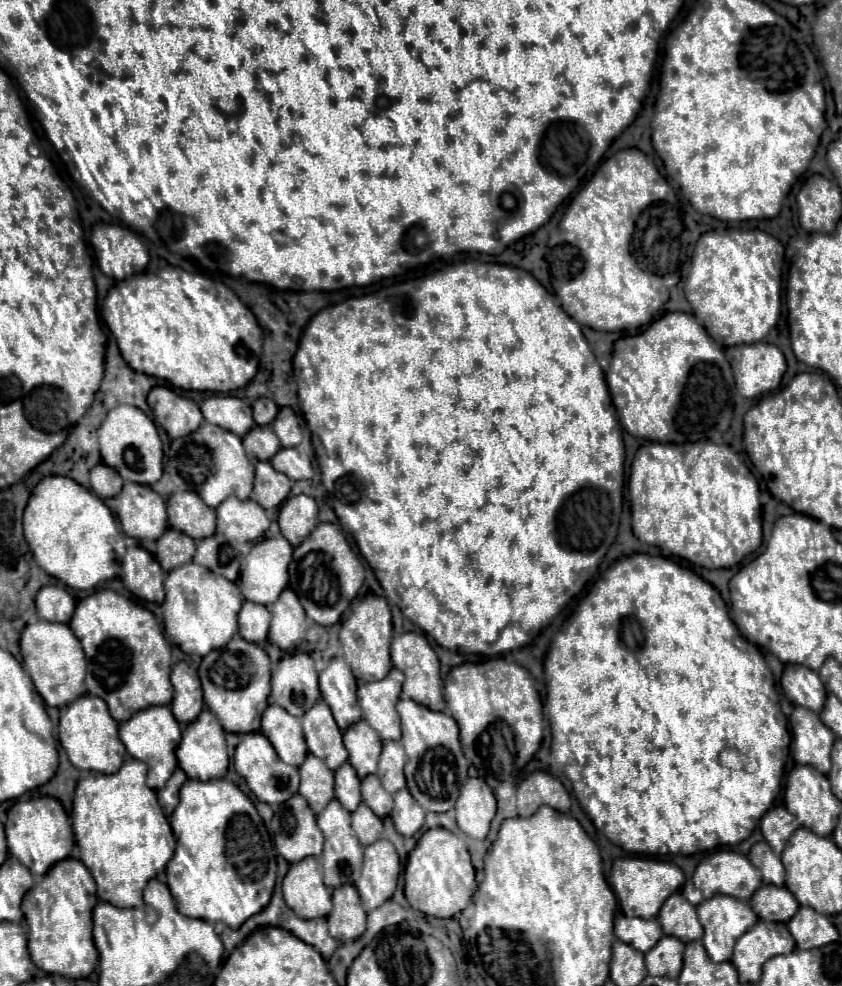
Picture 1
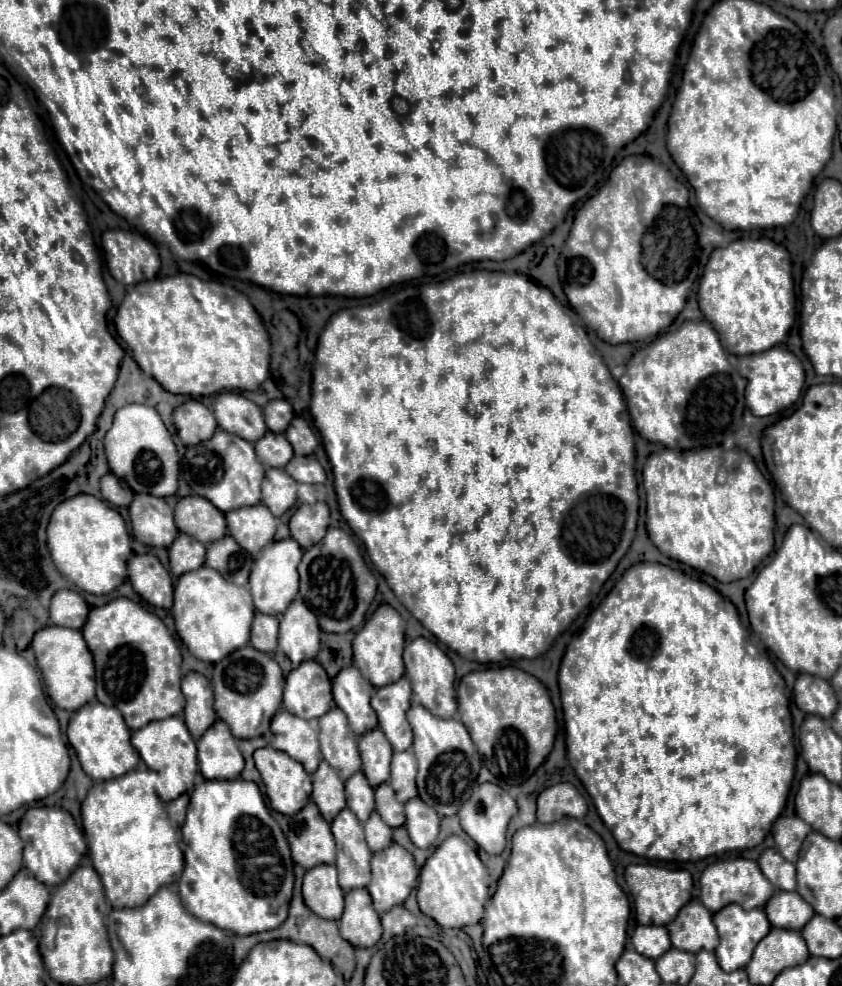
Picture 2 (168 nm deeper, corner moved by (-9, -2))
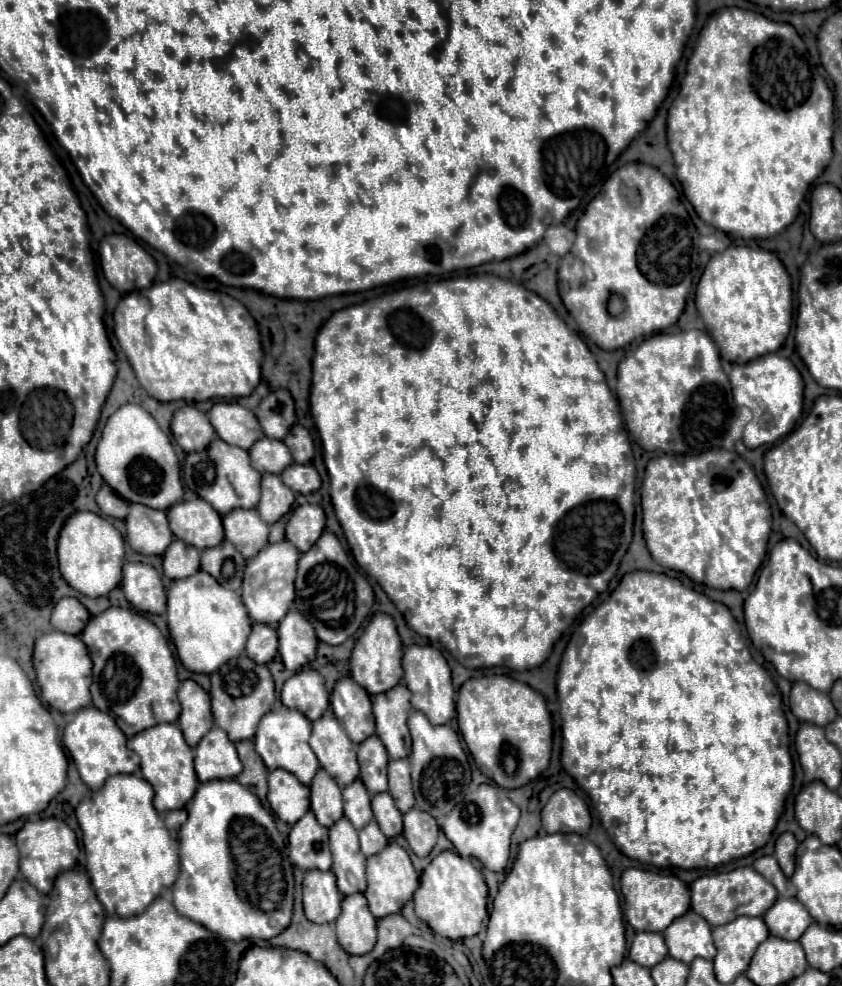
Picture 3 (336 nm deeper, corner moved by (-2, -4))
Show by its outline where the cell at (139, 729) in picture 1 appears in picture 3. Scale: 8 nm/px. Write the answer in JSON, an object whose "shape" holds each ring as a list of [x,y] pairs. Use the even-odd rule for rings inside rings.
{"shape":[[[156,724],[148,730],[142,730],[128,740],[128,748],[142,760],[142,776],[154,788],[154,808],[160,814],[184,808],[184,804],[194,796],[198,788],[198,778],[194,772],[194,750],[186,744],[178,724]]]}

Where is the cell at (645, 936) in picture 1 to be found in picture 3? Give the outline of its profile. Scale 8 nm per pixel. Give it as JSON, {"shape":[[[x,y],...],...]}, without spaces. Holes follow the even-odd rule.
{"shape":[[[638,932],[628,952],[630,960],[638,962],[644,968],[656,966],[660,960],[666,958],[666,954],[668,954],[668,948],[660,932]]]}

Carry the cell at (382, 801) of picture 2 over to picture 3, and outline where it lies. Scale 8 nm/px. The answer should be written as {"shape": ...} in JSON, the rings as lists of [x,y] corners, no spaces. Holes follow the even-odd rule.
{"shape":[[[380,792],[372,796],[372,812],[374,812],[374,820],[380,824],[380,830],[388,838],[402,834],[402,814],[394,806],[394,800],[388,792]]]}

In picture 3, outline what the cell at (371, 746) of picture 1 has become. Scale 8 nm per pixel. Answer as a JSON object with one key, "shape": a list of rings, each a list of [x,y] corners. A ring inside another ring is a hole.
{"shape":[[[370,736],[358,746],[358,764],[360,764],[360,780],[364,782],[370,794],[384,792],[388,788],[386,782],[388,752],[384,752],[384,744],[380,744],[378,736]]]}

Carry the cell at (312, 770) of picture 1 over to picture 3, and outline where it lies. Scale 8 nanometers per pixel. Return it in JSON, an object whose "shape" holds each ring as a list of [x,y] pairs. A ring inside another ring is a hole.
{"shape":[[[320,768],[310,784],[310,792],[310,810],[320,824],[330,828],[342,816],[342,792],[338,784]]]}

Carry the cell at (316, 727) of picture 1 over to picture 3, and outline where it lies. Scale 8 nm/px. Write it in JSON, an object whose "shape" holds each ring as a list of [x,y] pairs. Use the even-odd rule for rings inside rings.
{"shape":[[[328,708],[322,718],[312,722],[310,746],[320,762],[320,766],[340,784],[340,788],[352,784],[358,778],[356,746],[348,740],[344,728]]]}

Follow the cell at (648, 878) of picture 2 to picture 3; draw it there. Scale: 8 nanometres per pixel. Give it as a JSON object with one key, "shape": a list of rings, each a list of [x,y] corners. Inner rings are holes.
{"shape":[[[628,868],[622,872],[624,914],[636,932],[662,932],[676,916],[682,916],[690,908],[688,886],[676,876],[664,876],[642,868]]]}

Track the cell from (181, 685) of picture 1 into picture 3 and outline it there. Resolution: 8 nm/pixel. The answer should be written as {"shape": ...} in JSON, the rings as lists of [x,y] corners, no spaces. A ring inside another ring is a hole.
{"shape":[[[184,680],[178,690],[178,700],[182,706],[178,724],[188,740],[188,746],[194,748],[200,742],[200,736],[214,726],[210,712],[210,696],[194,680]]]}

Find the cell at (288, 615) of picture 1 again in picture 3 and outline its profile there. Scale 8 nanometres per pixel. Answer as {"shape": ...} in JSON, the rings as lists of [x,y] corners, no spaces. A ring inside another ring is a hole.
{"shape":[[[290,610],[284,620],[276,626],[278,632],[278,654],[282,656],[284,666],[290,672],[300,670],[302,666],[310,664],[316,656],[318,638],[314,634],[312,624],[300,616],[300,612]]]}

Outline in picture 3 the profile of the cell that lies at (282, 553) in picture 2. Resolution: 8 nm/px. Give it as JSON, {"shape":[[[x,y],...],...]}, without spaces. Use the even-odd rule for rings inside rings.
{"shape":[[[282,540],[276,544],[268,544],[252,560],[248,560],[244,570],[242,600],[248,608],[248,616],[254,622],[276,624],[284,618],[284,612],[288,612],[288,606],[294,600],[294,576],[296,576],[298,558],[300,552],[296,552],[296,548],[288,544],[288,540]]]}

